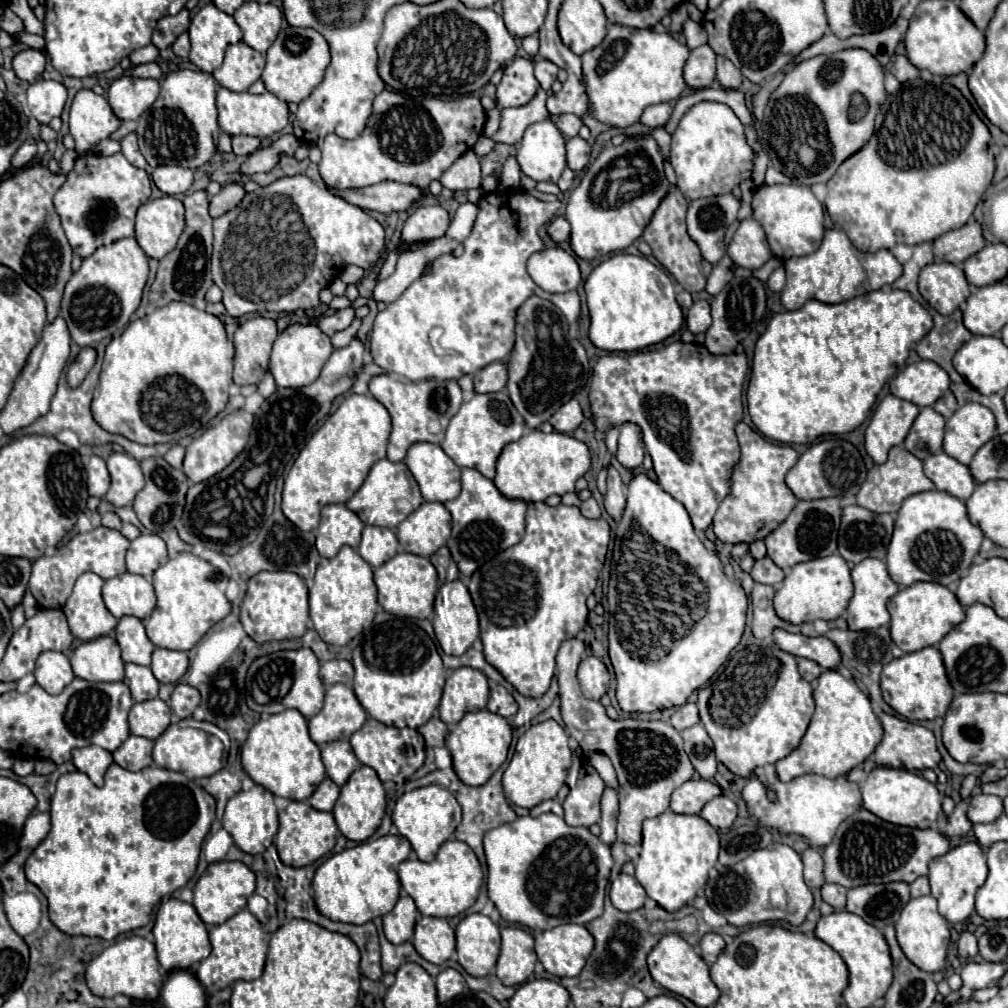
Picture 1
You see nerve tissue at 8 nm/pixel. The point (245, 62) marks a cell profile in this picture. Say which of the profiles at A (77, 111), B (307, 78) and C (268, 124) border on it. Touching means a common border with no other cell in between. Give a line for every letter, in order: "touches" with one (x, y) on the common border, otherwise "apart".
A: apart
B: touches (264, 66)
C: touches (232, 89)

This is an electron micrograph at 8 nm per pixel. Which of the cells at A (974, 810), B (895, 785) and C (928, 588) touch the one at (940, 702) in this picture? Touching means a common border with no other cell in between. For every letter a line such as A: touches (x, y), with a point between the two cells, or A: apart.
A: apart
B: apart
C: touches (921, 648)

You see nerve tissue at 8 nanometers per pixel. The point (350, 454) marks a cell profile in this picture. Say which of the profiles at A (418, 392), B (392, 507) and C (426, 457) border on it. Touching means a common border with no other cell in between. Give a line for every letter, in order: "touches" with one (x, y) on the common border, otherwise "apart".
A: touches (390, 418)
B: touches (365, 478)
C: apart

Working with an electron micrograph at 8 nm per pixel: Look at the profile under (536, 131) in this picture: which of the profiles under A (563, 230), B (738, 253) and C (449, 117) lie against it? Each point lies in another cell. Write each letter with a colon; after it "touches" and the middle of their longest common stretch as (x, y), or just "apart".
A: apart
B: apart
C: apart

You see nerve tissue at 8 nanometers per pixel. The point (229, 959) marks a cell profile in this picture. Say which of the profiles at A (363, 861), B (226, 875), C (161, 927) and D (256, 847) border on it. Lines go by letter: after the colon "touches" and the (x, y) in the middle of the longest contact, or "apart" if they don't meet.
A: apart
B: touches (227, 919)
C: touches (210, 946)
D: apart

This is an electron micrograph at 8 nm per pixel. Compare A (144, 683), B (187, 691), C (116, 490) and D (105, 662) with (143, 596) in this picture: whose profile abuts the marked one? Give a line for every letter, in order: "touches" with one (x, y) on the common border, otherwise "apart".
A: apart
B: apart
C: apart
D: apart

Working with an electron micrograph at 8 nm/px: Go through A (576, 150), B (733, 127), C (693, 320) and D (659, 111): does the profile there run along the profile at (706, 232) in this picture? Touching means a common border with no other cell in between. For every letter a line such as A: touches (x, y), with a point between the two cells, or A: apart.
A: apart
B: touches (711, 196)
C: apart
D: apart

